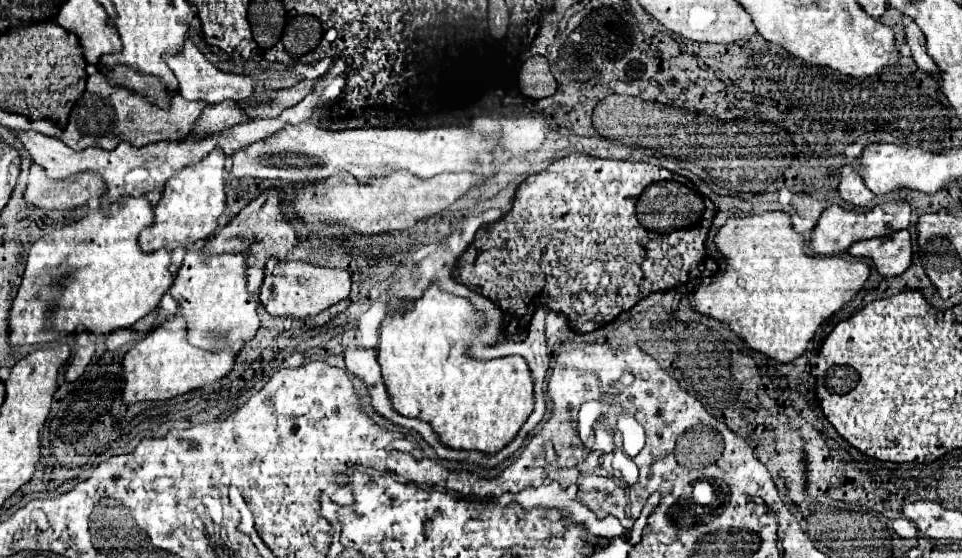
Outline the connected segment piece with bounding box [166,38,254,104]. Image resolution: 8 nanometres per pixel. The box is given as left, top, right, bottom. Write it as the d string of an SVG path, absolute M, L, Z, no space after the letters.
M190 38L184 42L184 46L178 54L166 56L166 64L178 80L180 96L186 98L186 100L204 100L204 102L216 104L216 102L222 102L222 100L228 100L228 98L230 100L244 100L244 98L250 98L254 94L254 80L250 76L220 72L218 68L214 68L214 64L210 64L204 58L204 54L194 46L194 42Z

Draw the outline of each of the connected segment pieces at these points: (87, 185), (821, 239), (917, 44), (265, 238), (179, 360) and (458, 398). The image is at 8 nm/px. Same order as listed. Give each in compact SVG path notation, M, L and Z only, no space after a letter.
M32 164L26 186L26 200L32 206L44 210L72 210L88 204L92 198L98 198L102 192L100 178L92 172L80 172L72 176L72 180L62 180L60 184L52 184L48 176L44 176L44 168Z
M894 202L894 204L878 204L872 210L862 210L862 212L854 212L854 210L844 210L836 204L828 206L816 228L812 230L810 236L810 250L818 256L834 256L834 254L842 254L846 252L846 248L850 248L854 242L858 240L868 240L868 238L878 238L878 236L890 236L896 230L904 230L910 224L910 206L906 202Z
M914 22L906 26L906 42L908 42L910 50L912 50L912 58L914 58L914 62L918 64L918 68L924 70L926 74L936 76L938 68L936 68L936 64L932 62L932 58L928 56L924 34L920 32L920 28L918 28Z
M268 190L264 194L260 194L254 202L250 202L234 220L230 220L228 226L218 228L204 244L204 252L206 254L226 254L226 252L244 252L244 246L248 248L250 254L258 256L258 258L278 258L284 260L288 256L288 252L292 248L296 248L296 232L292 228L290 222L284 220L284 214L280 212L282 204L278 202L278 192L276 190Z
M170 318L168 322L156 326L142 342L134 344L122 360L124 404L144 402L144 400L170 400L174 396L186 394L190 390L202 388L224 378L234 366L234 352L224 348L220 352L206 352L194 348L186 340L184 318Z
M432 284L420 300L402 304L400 312L384 318L378 362L396 412L432 424L448 448L496 454L516 438L532 414L534 384L520 356L488 362L466 356L468 340L480 332L480 318L468 300L440 292Z

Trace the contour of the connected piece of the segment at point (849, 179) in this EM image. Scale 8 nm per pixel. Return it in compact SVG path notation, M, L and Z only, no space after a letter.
M856 164L842 168L838 192L840 192L840 198L844 202L848 202L852 206L860 206L860 208L866 208L874 198L874 194L864 186L864 180L860 178Z

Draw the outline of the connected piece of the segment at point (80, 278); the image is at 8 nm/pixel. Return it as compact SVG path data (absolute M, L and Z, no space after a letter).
M146 196L124 198L120 204L112 204L110 214L96 210L90 216L74 224L68 224L60 230L54 230L42 236L36 244L32 244L26 272L8 316L10 344L12 346L36 344L40 334L52 334L52 332L108 334L112 330L130 328L136 320L150 314L174 282L172 274L168 272L170 252L160 250L144 254L138 246L138 234L144 228L152 226L152 220L154 220L154 208L146 200Z

